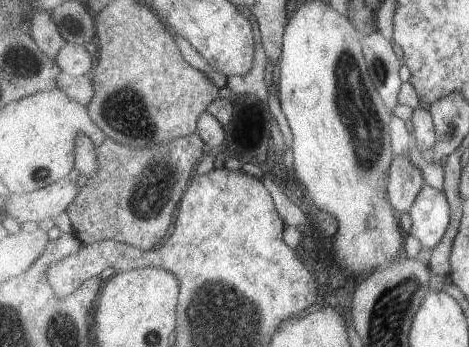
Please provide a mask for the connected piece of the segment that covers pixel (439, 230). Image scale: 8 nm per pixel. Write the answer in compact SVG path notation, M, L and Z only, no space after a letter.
M424 186L410 216L412 226L406 234L419 240L424 248L434 249L451 224L451 204L445 190Z

